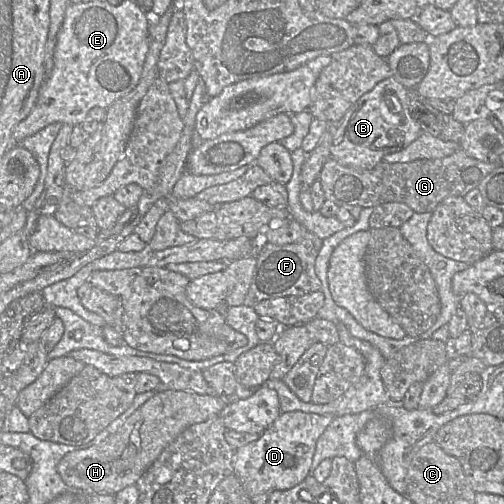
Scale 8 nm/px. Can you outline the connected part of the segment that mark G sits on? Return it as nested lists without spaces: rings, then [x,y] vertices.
[[[462,149],[445,158],[421,159],[407,163],[381,161],[369,170],[343,166],[330,158],[324,164],[319,180],[325,199],[339,207],[357,205],[362,208],[373,208],[389,202],[399,202],[406,204],[416,213],[426,213],[433,212],[447,197],[465,197],[499,165],[501,165],[499,162],[486,163],[476,160]]]

